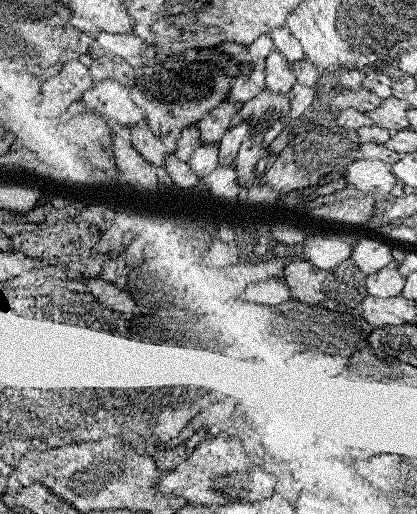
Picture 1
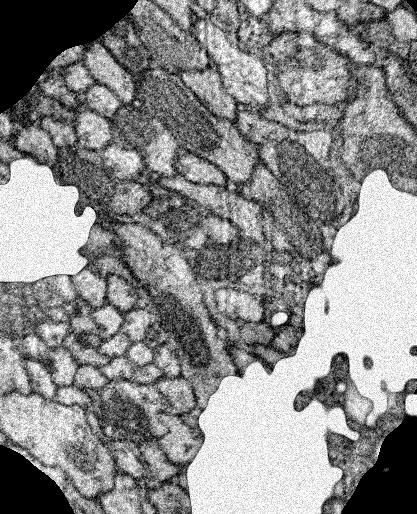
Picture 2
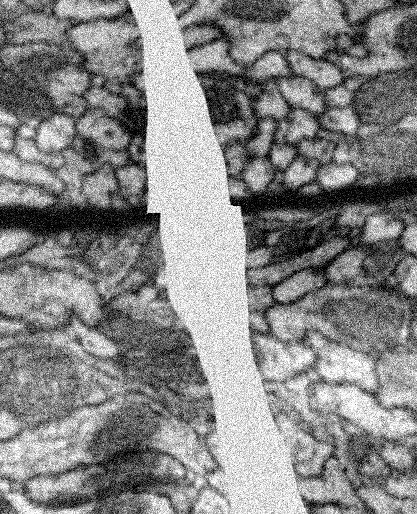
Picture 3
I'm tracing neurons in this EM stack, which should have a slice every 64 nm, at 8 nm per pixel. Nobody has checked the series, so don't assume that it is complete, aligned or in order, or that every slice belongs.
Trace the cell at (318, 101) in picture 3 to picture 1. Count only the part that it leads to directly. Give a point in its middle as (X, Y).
(278, 75)

